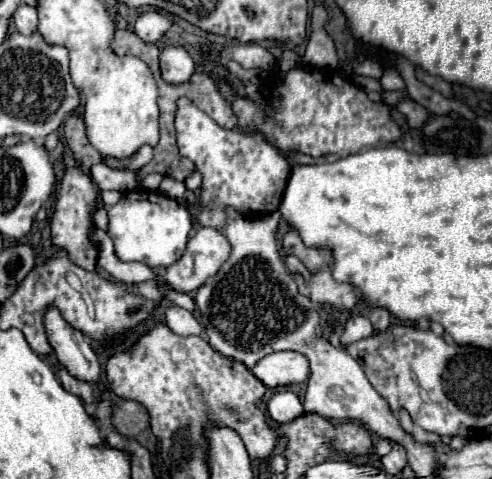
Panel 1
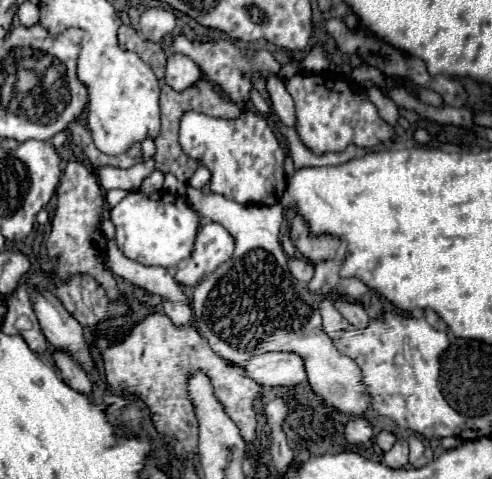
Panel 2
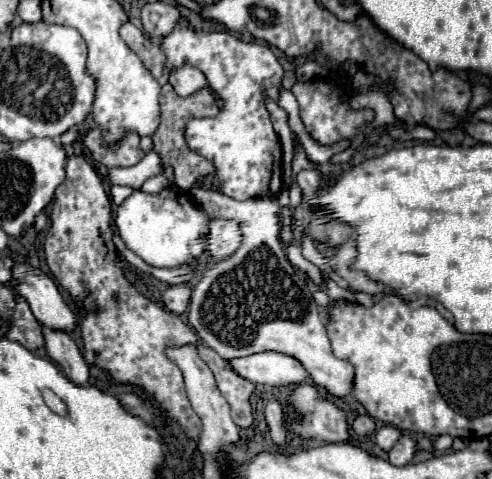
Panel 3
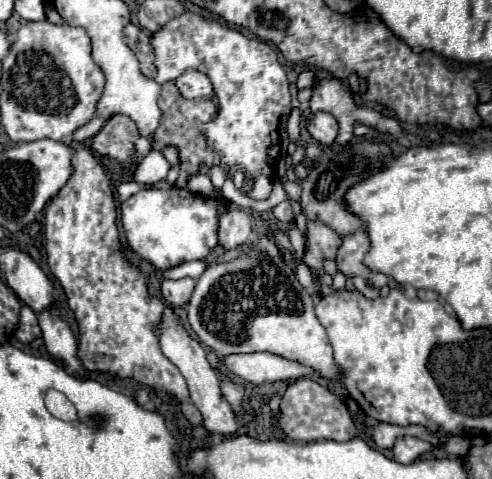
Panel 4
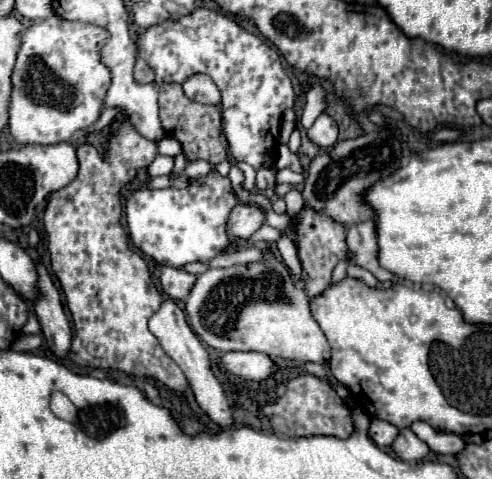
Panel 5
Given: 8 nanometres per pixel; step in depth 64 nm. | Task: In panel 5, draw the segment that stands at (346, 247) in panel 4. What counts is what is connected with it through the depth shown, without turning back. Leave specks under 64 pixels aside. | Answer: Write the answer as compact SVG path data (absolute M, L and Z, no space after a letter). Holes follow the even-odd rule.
M376 218L352 224L348 228L348 254L356 254L354 262L362 268L370 270L378 280L392 280L394 274L384 270L378 262L378 234L376 234Z

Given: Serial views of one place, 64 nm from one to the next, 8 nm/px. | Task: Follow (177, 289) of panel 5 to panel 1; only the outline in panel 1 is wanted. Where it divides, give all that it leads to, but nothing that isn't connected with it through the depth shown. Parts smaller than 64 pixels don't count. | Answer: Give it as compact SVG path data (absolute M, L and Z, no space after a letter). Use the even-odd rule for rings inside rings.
M178 306L166 308L166 318L164 318L164 320L166 320L166 324L170 326L170 330L176 332L176 334L180 334L180 336L198 334L198 336L206 338L204 332L202 332L202 328L200 328L200 324L198 324L196 318L192 316L192 312L188 312L188 310L184 310L184 308L178 308Z

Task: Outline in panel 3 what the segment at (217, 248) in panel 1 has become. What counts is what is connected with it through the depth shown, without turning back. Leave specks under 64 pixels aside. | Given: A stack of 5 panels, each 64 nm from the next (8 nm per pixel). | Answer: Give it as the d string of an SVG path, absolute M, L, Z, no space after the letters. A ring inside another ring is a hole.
M214 218L210 222L208 248L206 248L206 254L210 256L208 262L218 262L222 258L232 256L240 244L242 244L242 230L236 220Z

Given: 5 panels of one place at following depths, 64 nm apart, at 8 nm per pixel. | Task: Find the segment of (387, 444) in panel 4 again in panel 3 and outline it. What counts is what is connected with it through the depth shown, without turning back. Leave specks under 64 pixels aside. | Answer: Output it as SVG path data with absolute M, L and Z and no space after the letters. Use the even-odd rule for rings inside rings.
M382 426L382 428L378 428L376 432L374 432L374 436L376 436L376 444L382 448L382 450L392 450L392 446L396 444L396 440L402 436L402 432L398 430L398 428L394 428L394 426Z

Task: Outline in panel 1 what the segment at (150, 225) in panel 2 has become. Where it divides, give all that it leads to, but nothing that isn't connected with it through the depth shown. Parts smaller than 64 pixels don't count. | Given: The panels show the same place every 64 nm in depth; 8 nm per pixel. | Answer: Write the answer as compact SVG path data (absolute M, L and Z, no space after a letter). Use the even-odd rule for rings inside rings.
M150 190L124 192L120 202L108 210L108 220L108 234L114 240L120 260L136 260L150 268L166 268L178 262L194 226L194 218L186 204Z

